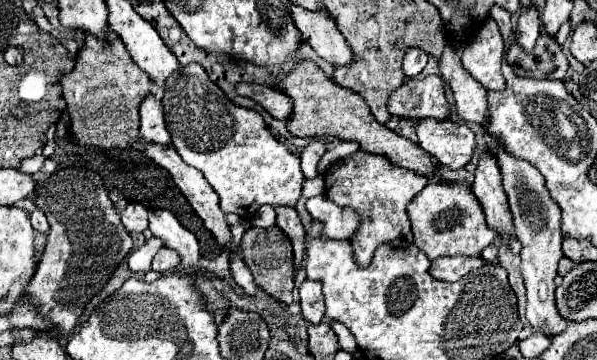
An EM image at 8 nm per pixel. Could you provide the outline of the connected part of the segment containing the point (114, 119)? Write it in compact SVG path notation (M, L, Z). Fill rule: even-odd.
M112 33L108 43L102 43L94 35L86 35L84 47L76 55L76 65L70 75L62 79L64 99L68 103L68 113L72 117L72 135L76 137L80 147L92 147L92 149L128 149L132 143L140 137L140 103L144 101L144 95L150 95L152 91L152 79L132 61L128 55L128 49L124 47L122 39Z

